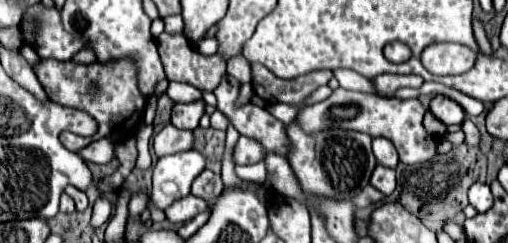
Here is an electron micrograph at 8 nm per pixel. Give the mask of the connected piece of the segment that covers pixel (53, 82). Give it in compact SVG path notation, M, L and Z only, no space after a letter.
M41 58L33 66L33 70L37 72L37 80L41 82L41 86L45 86L45 94L49 100L53 100L61 106L83 110L83 112L91 114L99 124L97 134L89 136L89 138L75 136L71 132L61 132L59 140L67 150L77 152L77 150L85 148L87 144L91 144L91 140L99 140L99 138L111 138L115 144L121 144L137 134L147 98L137 90L135 66L131 62L127 62L127 60L107 62L107 64L93 62L89 66L81 66L71 60L59 62L53 58Z

